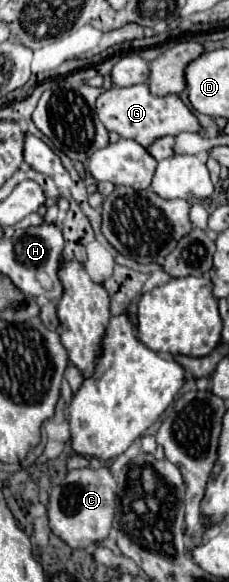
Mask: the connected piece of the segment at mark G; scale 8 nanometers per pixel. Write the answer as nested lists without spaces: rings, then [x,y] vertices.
[[[146,83],[132,87],[112,87],[98,97],[98,117],[108,131],[116,131],[124,139],[136,139],[140,145],[150,147],[156,139],[172,135],[176,137],[182,131],[204,133],[198,117],[184,105],[178,95],[152,95]]]

